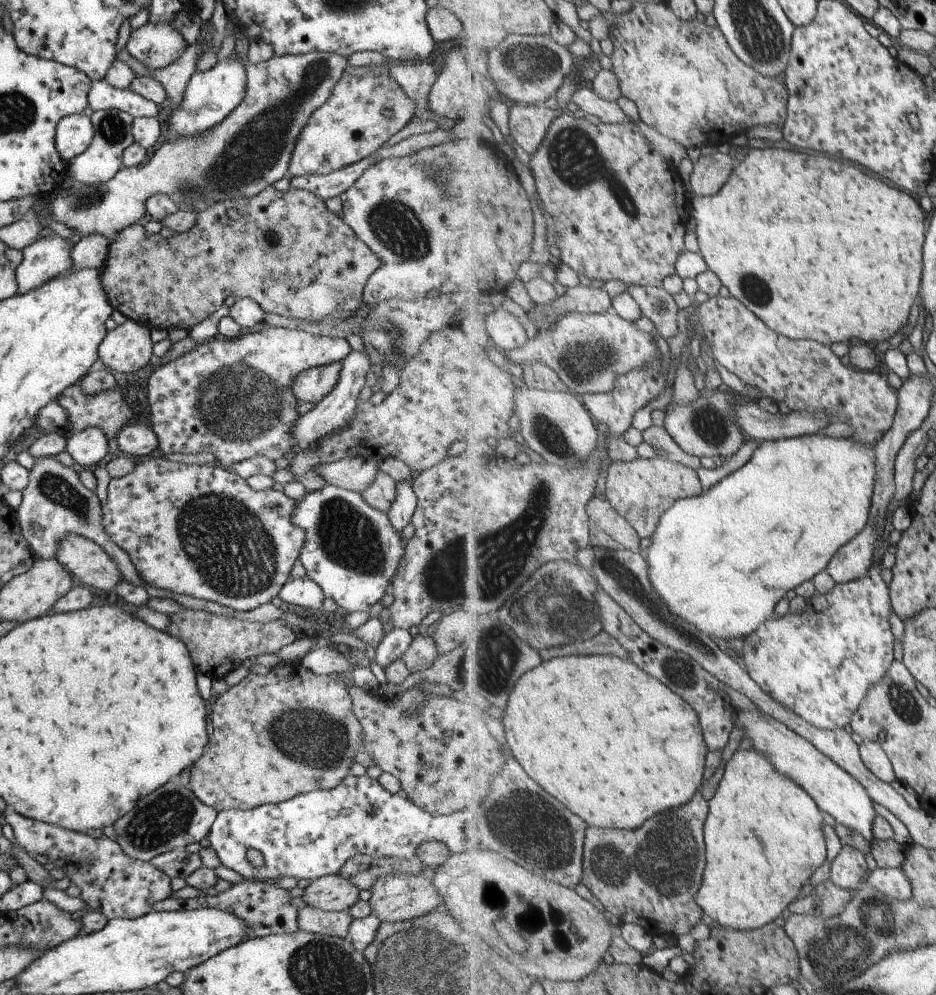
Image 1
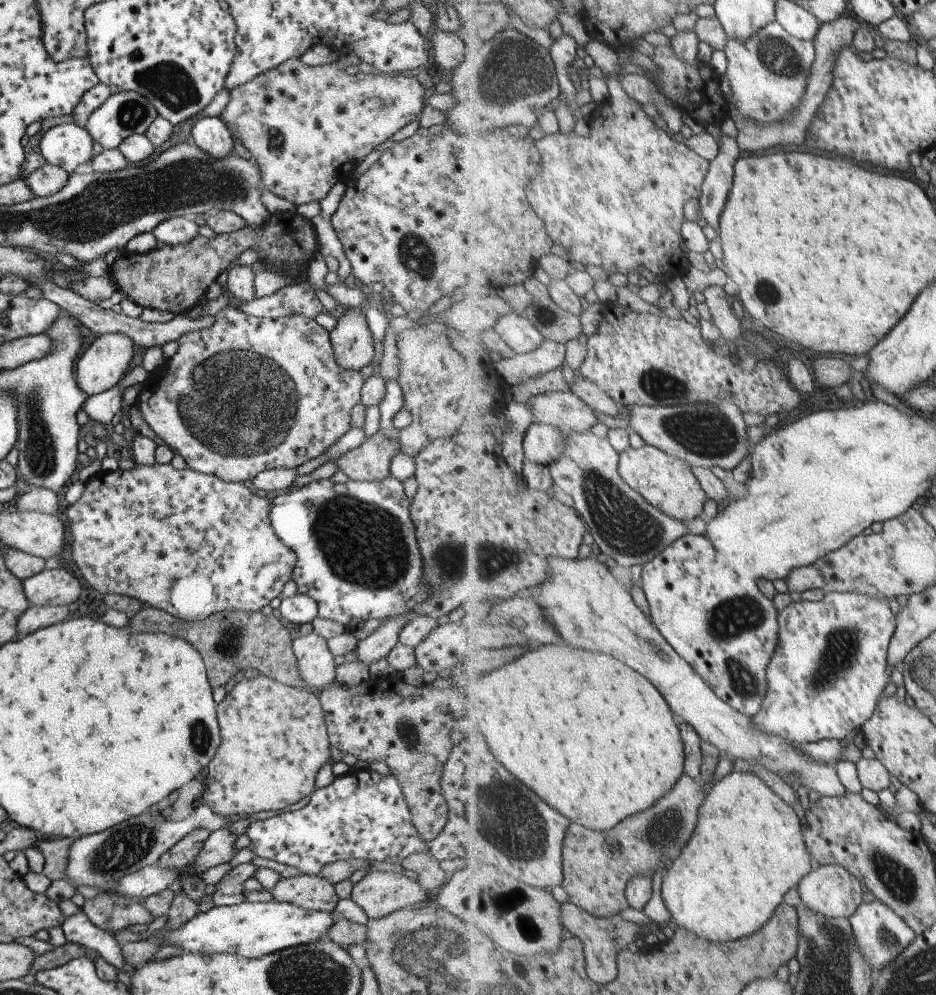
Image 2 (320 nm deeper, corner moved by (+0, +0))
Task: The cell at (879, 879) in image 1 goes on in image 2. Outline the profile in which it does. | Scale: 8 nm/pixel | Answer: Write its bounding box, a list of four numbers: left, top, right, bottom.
[850,898,918,974]

